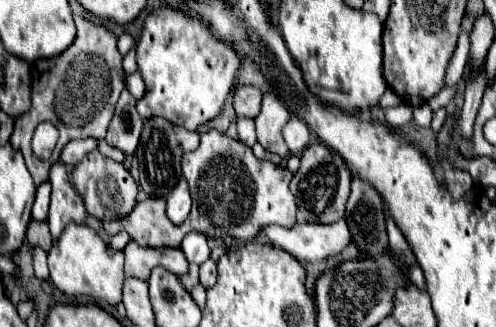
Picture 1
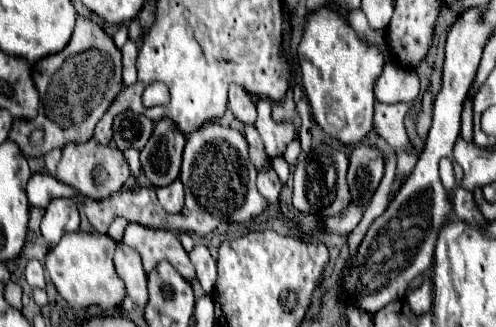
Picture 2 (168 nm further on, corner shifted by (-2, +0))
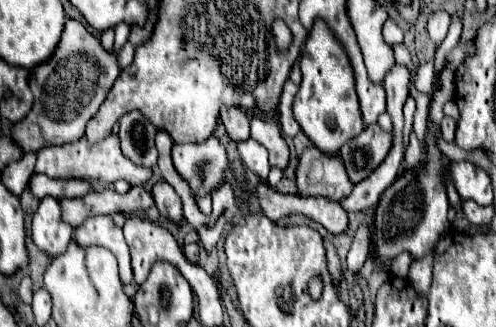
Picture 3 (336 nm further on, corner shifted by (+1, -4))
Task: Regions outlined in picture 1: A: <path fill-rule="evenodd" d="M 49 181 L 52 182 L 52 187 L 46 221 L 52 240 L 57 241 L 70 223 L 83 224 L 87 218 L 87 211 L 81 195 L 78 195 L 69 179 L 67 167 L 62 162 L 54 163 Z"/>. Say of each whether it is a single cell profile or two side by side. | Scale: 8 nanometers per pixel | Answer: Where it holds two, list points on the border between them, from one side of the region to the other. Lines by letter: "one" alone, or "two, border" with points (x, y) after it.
A: one

